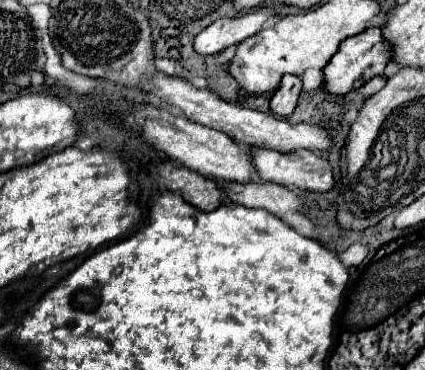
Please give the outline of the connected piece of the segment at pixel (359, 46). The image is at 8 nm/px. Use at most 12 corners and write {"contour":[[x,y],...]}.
{"contour":[[382,28],[342,42],[322,88],[344,96],[384,76],[390,48]]}

